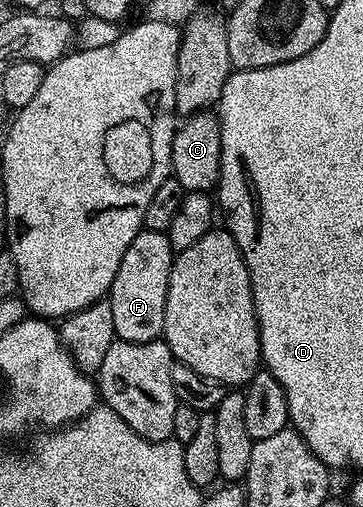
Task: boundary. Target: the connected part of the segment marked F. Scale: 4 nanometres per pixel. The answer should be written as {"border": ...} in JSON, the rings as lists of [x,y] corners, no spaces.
{"border":[[[144,229],[137,233],[137,237],[133,237],[129,249],[125,249],[125,257],[121,257],[121,265],[117,265],[117,277],[113,277],[109,292],[116,339],[153,343],[162,336],[165,301],[169,293],[169,273],[171,266],[175,264],[176,254],[164,232]]]}

